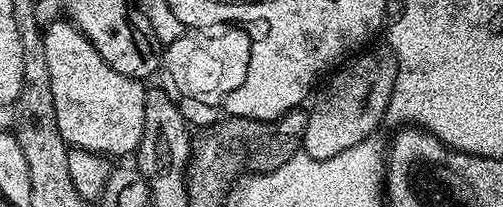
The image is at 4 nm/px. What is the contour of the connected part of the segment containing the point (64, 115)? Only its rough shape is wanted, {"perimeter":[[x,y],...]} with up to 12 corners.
{"perimeter":[[68,19],[43,30],[70,148],[132,157],[147,91]]}

